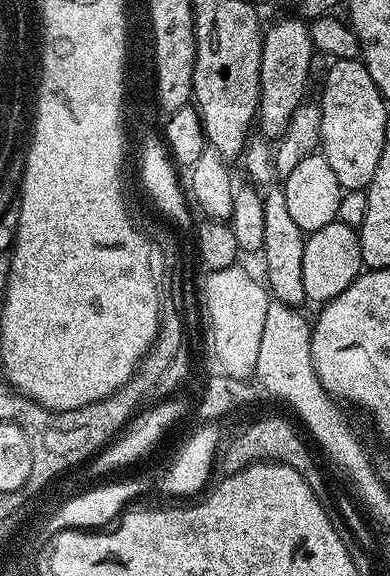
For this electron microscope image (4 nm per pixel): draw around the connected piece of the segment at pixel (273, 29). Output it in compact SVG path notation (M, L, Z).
M293 16L275 21L270 28L268 25L261 41L261 97L257 103L257 115L259 128L261 124L260 135L270 142L280 140L291 122L291 114L295 114L295 110L306 99L305 87L309 84L309 67L313 64L313 56L315 57L310 25L304 19Z

